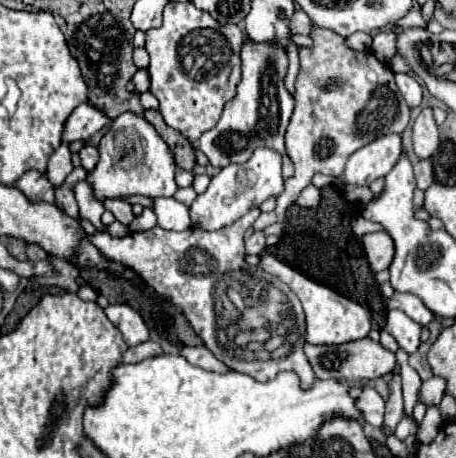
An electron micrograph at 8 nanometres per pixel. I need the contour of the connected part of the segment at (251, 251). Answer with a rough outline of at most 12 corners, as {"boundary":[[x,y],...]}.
{"boundary":[[254,231],[246,241],[248,255],[260,255],[266,249],[264,233]]}

